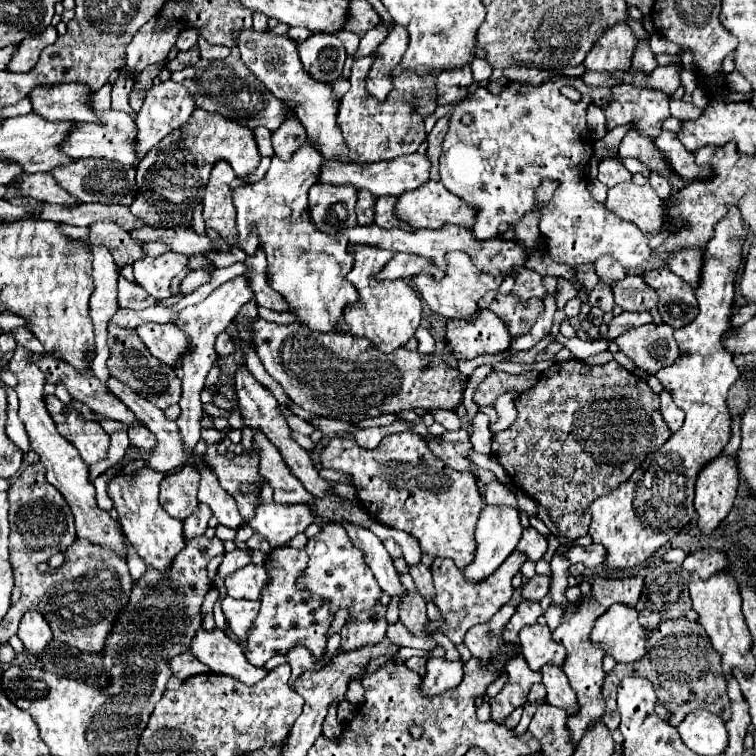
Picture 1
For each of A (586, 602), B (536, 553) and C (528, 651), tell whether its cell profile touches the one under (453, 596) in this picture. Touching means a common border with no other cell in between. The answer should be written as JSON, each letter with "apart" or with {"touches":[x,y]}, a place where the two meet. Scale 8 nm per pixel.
{"A":"apart","B":{"touches":[523,553]},"C":"apart"}

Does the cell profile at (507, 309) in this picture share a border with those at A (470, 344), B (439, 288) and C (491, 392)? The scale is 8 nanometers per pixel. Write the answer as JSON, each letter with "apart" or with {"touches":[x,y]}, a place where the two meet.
{"A":{"touches":[500,318]},"B":{"touches":[482,296]},"C":"apart"}

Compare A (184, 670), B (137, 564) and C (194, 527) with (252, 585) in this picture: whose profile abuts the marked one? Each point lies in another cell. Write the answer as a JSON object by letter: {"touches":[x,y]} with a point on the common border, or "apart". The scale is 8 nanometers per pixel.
{"A":"apart","B":"apart","C":"apart"}

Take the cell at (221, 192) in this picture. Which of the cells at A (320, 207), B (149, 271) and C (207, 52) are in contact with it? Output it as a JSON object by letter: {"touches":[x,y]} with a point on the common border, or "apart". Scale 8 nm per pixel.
{"A":"apart","B":"apart","C":"apart"}

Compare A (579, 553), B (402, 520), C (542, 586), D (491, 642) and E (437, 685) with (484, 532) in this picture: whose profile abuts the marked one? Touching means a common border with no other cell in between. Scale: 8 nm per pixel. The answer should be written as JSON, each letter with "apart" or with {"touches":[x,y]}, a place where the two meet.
{"A":"apart","B":{"touches":[475,538]},"C":"apart","D":"apart","E":"apart"}

